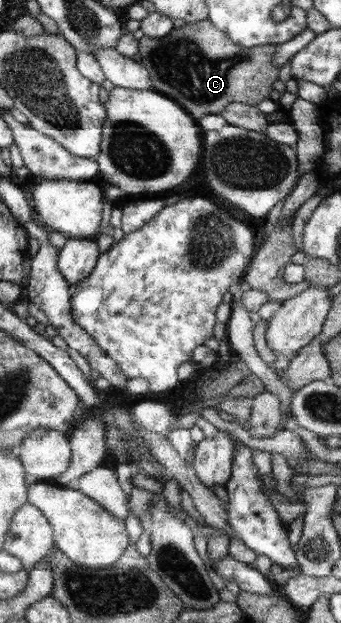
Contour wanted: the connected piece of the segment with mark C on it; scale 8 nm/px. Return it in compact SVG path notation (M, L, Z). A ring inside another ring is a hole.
M208 19L174 28L162 38L144 36L139 40L140 63L148 69L155 90L173 98L198 118L220 115L231 102L257 105L270 98L280 74L273 61L275 48L277 45L269 44L250 48L240 46Z

